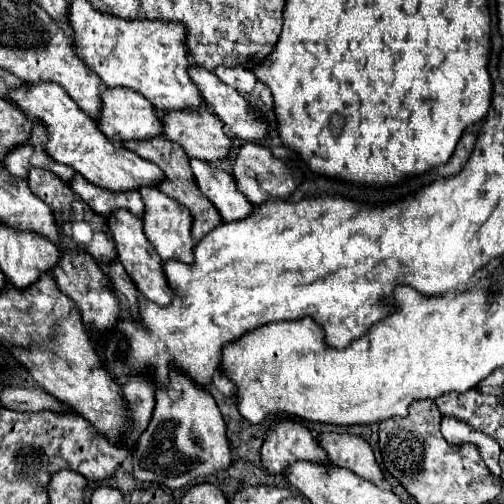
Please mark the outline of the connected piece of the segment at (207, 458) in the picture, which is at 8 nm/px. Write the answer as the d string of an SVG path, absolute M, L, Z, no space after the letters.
M171 368L169 372L169 384L157 390L155 394L157 404L153 418L147 426L147 430L139 436L137 448L133 452L133 476L141 482L157 482L165 484L169 488L181 488L191 484L199 476L209 476L221 468L227 468L231 464L231 454L227 446L227 436L225 436L225 422L223 416L213 400L213 396L201 388L199 384L193 382L191 376L181 372L179 368Z

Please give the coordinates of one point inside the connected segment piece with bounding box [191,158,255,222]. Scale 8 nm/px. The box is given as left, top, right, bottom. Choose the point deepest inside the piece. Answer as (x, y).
(218, 185)

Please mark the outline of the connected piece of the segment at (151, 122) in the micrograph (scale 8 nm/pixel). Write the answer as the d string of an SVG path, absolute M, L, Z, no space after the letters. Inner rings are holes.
M113 88L105 90L103 96L103 108L101 108L101 118L99 118L99 128L105 132L105 136L111 142L129 142L129 140L149 140L163 136L163 122L159 114L155 112L153 104L145 100L139 92L129 92L127 88Z

